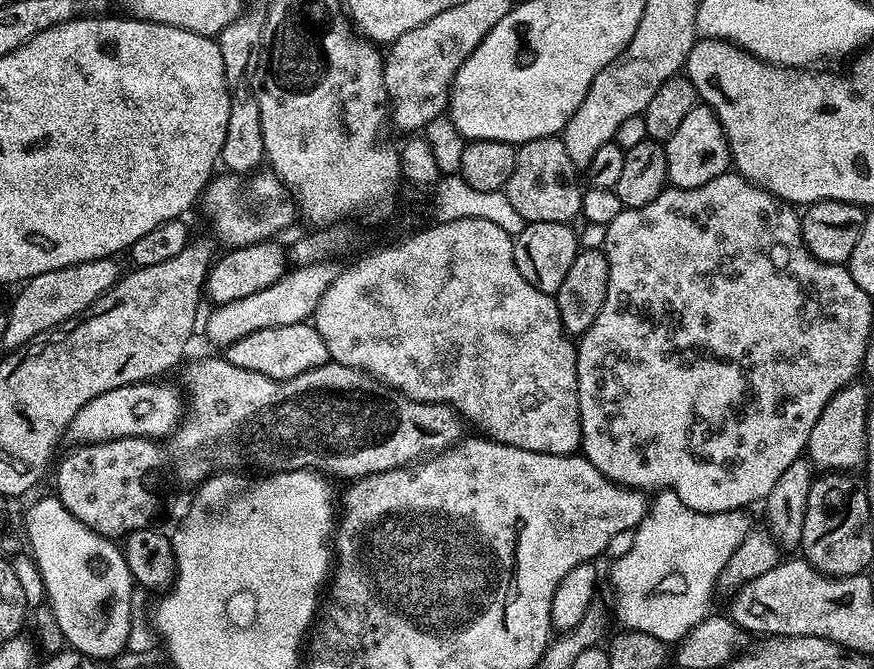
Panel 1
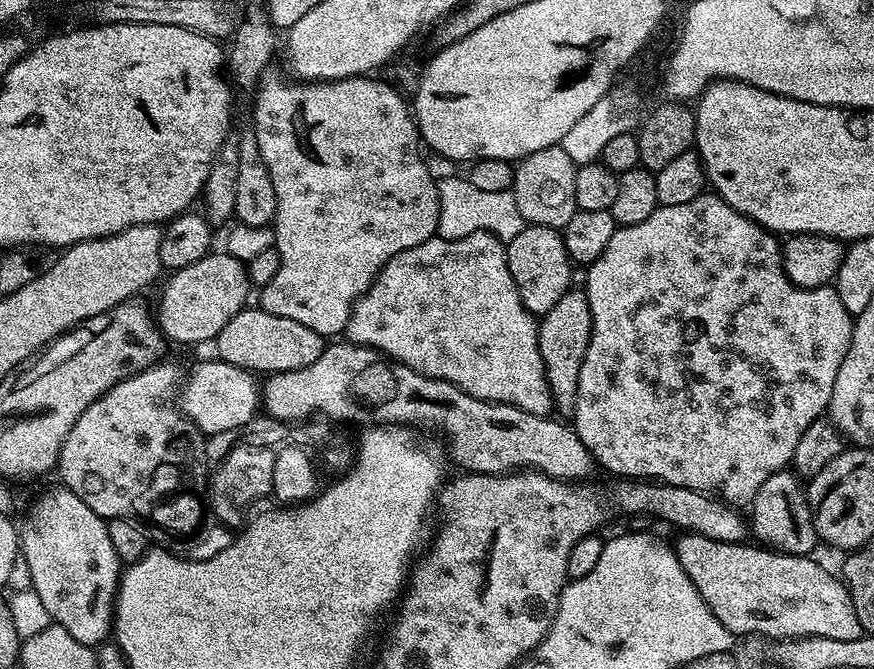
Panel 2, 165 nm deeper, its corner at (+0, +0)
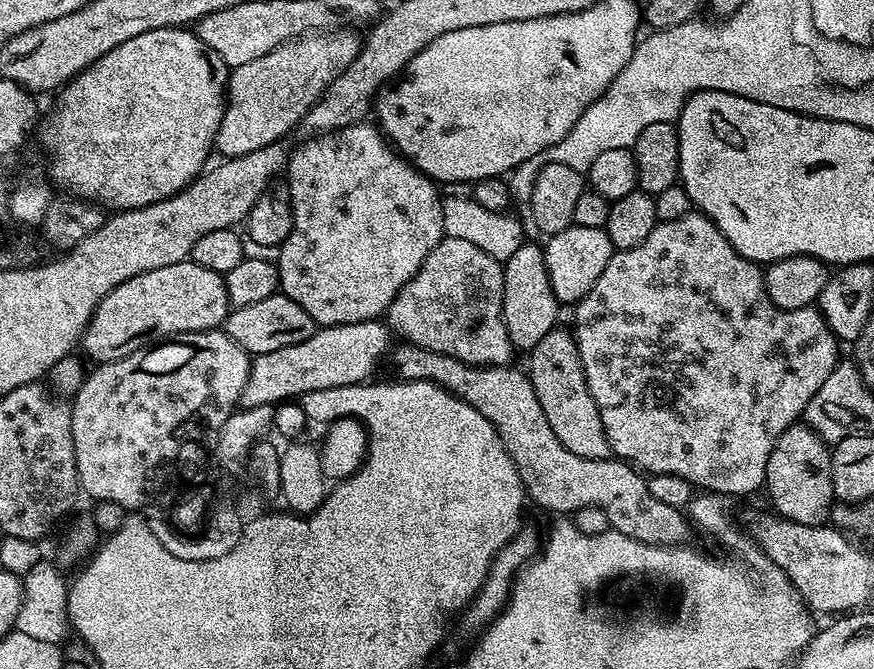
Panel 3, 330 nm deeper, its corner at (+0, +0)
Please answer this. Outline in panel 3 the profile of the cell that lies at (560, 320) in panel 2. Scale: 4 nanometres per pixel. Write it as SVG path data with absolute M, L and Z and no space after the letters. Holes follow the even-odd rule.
M563 326L552 328L550 334L530 350L529 356L532 357L526 371L532 380L534 394L538 394L538 402L542 402L542 414L546 414L550 430L554 430L554 438L558 438L570 454L578 454L578 458L609 459L613 450L606 438L606 426L602 426L602 414L598 414L598 406L586 386L575 335Z

